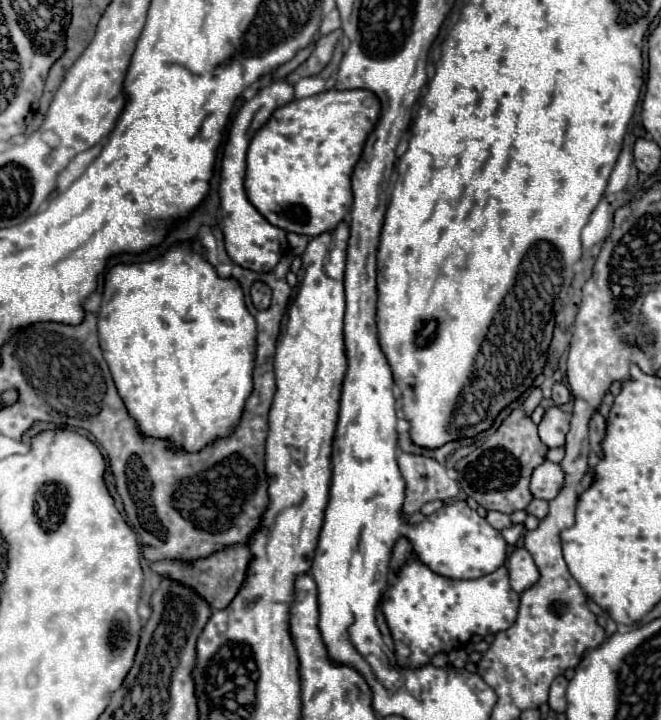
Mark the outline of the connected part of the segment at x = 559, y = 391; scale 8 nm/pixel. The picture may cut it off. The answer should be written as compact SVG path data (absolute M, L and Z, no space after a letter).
M553 384L553 402L555 402L557 406L567 404L569 398L571 398L571 394L569 394L569 390L567 390L563 384Z

